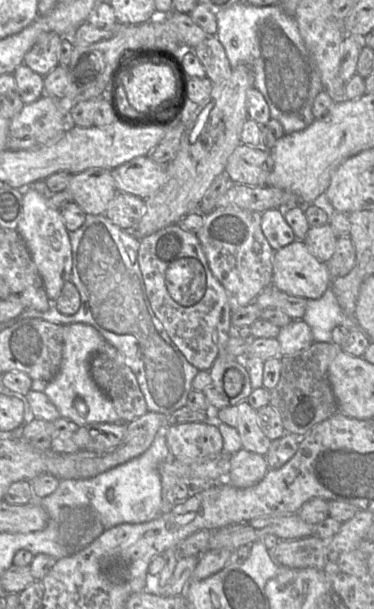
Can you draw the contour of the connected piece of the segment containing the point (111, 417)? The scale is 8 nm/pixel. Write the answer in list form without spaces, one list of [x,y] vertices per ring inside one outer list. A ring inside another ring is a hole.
[[[70,323],[63,326],[64,348],[57,374],[47,382],[43,391],[55,405],[60,417],[82,427],[92,423],[120,423],[111,400],[97,386],[90,374],[90,360],[94,353],[106,342],[104,337],[90,325]]]

